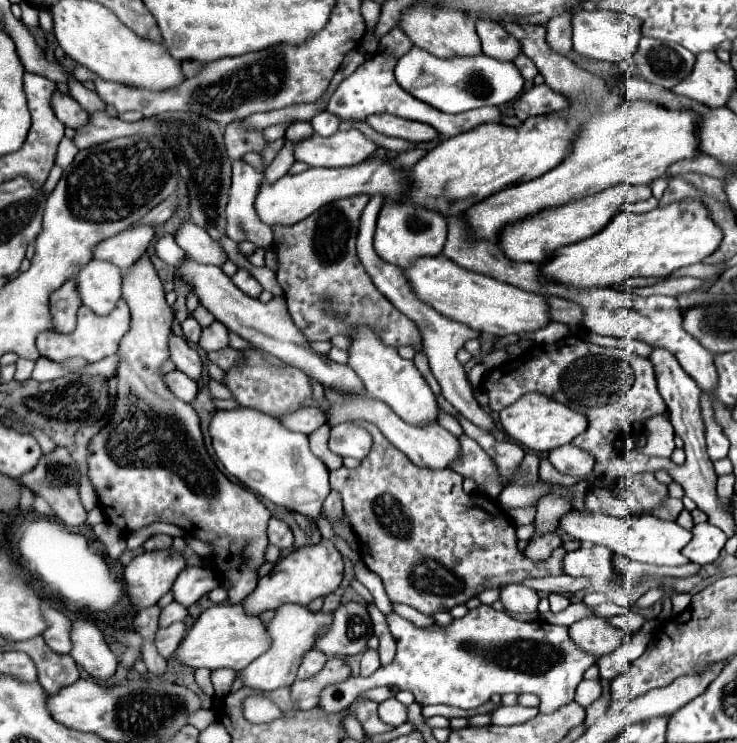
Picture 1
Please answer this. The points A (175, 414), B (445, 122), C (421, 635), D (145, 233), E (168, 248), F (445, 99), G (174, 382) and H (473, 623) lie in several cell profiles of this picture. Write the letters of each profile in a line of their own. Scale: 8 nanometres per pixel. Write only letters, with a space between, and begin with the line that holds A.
A
B
C H
D
E
F
G

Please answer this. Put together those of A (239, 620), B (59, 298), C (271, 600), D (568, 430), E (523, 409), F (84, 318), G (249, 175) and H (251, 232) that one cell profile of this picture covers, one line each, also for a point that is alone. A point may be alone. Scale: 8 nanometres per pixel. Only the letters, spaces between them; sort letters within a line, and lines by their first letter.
A
B
C
D E
F
G H

